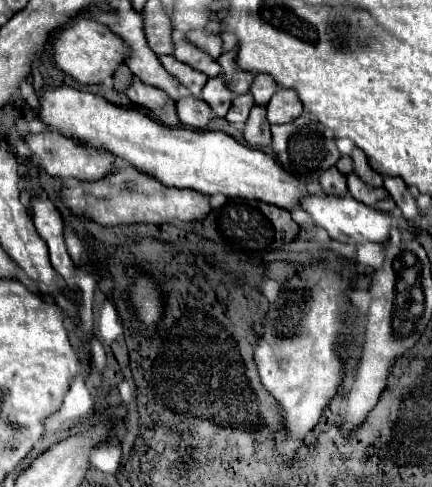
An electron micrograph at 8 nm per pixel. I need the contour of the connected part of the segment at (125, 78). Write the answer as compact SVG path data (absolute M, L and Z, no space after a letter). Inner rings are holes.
M120 65L116 75L114 75L114 89L116 91L126 91L134 81L134 75L130 73L130 69L126 65Z

